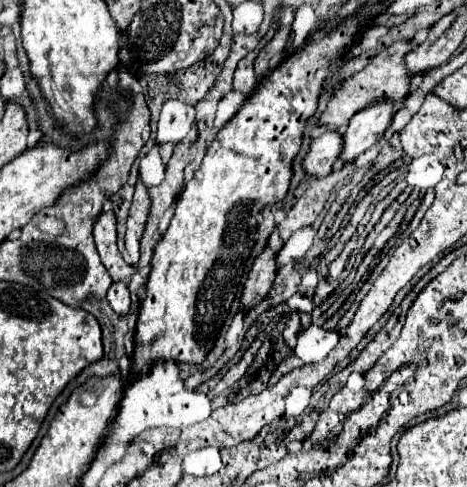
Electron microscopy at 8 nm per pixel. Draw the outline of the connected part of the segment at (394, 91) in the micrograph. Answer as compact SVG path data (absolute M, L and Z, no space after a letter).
M398 41L398 43L390 45L388 49L380 51L380 53L370 61L370 65L368 65L366 69L362 69L360 73L356 73L354 77L350 77L348 81L344 81L344 83L336 89L336 93L334 93L334 97L332 97L332 101L330 101L330 105L328 105L328 109L326 109L326 111L322 113L322 117L320 117L320 123L322 123L322 125L334 125L336 129L346 129L350 117L352 117L354 113L358 113L360 109L372 105L376 99L380 99L380 97L382 97L382 99L390 97L390 99L396 101L396 99L406 97L406 95L408 95L408 89L410 89L410 83L412 83L412 79L416 77L412 71L408 71L408 65L406 65L406 61L404 61L404 57L406 57L412 49L416 49L416 45L414 45L412 41Z

